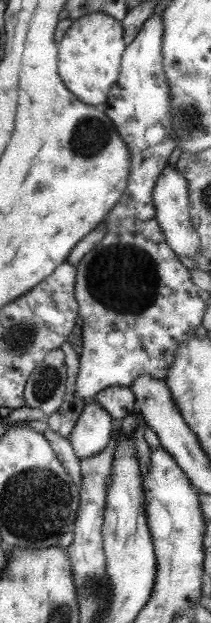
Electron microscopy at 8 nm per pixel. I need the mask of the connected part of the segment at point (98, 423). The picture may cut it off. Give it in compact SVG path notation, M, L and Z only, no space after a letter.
M87 401L69 437L78 459L103 452L111 443L112 425L114 419L98 401Z

